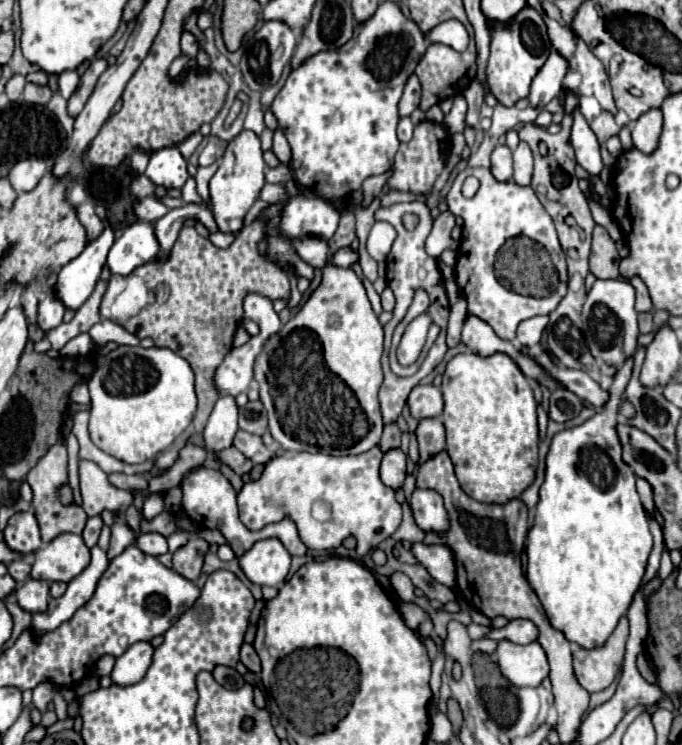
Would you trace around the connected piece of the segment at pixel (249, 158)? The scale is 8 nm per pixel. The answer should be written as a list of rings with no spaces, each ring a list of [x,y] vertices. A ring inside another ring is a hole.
[[[242,130],[236,138],[228,142],[228,148],[222,156],[222,162],[216,174],[210,180],[210,200],[212,200],[212,214],[220,228],[220,232],[236,232],[240,230],[246,212],[258,200],[258,194],[264,186],[264,158],[260,148],[260,138],[252,130]]]

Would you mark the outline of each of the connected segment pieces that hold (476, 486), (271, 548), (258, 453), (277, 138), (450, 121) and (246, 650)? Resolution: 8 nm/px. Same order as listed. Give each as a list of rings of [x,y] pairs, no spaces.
[[[474,352],[456,354],[446,364],[442,376],[442,396],[444,396],[442,424],[446,428],[446,450],[456,468],[456,478],[462,490],[478,502],[504,504],[512,498],[518,498],[522,490],[534,482],[536,476],[538,420],[532,388],[516,360],[510,358],[508,354],[492,354],[486,358]]]
[[[278,538],[256,542],[242,558],[240,568],[258,586],[280,586],[290,570],[290,552]]]
[[[238,430],[238,432],[236,432],[236,436],[234,436],[234,446],[236,446],[246,458],[250,458],[254,464],[266,464],[268,460],[274,458],[274,452],[262,444],[262,438],[258,438],[258,436],[250,434],[250,432],[244,432],[244,430]]]
[[[280,128],[274,132],[274,146],[272,146],[272,152],[274,152],[280,163],[286,164],[291,159],[290,145],[286,142],[286,136],[284,136],[284,132],[282,132]]]
[[[458,94],[454,98],[454,106],[452,106],[450,114],[444,116],[444,126],[448,128],[450,134],[464,130],[464,116],[466,116],[466,98],[462,94]]]
[[[242,644],[242,650],[240,650],[240,656],[242,656],[242,662],[244,666],[250,670],[250,672],[260,672],[260,658],[258,654],[254,652],[252,644]]]

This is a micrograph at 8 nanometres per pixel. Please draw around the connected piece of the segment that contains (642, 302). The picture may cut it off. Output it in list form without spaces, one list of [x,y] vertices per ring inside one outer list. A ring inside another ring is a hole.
[[[638,276],[630,278],[630,284],[636,288],[636,310],[638,310],[638,312],[648,312],[648,310],[652,310],[652,298],[650,298],[650,294],[648,294],[646,284],[644,284]]]

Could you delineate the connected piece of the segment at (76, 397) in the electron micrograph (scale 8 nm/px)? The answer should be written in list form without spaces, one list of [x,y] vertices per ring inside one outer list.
[[[80,382],[74,386],[70,398],[76,402],[76,404],[88,404],[90,402],[90,396],[88,396],[88,388],[86,388],[86,382]]]

